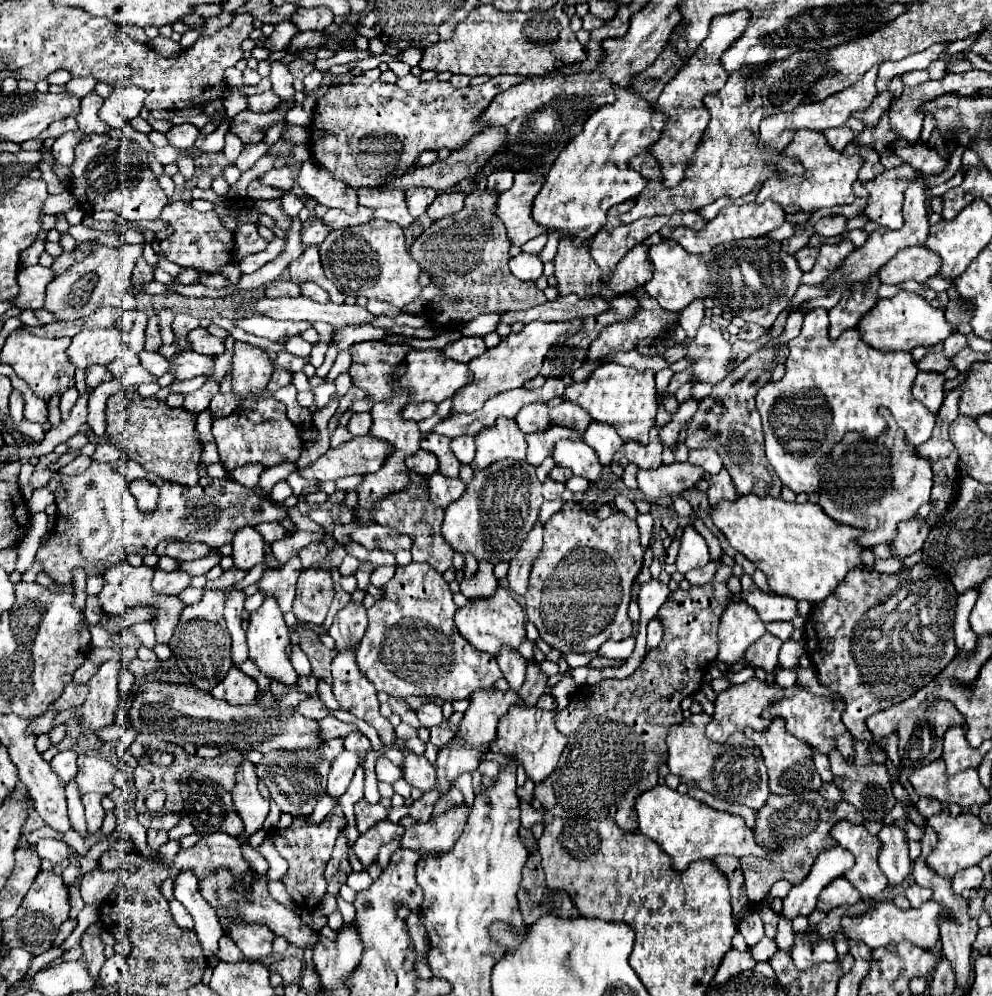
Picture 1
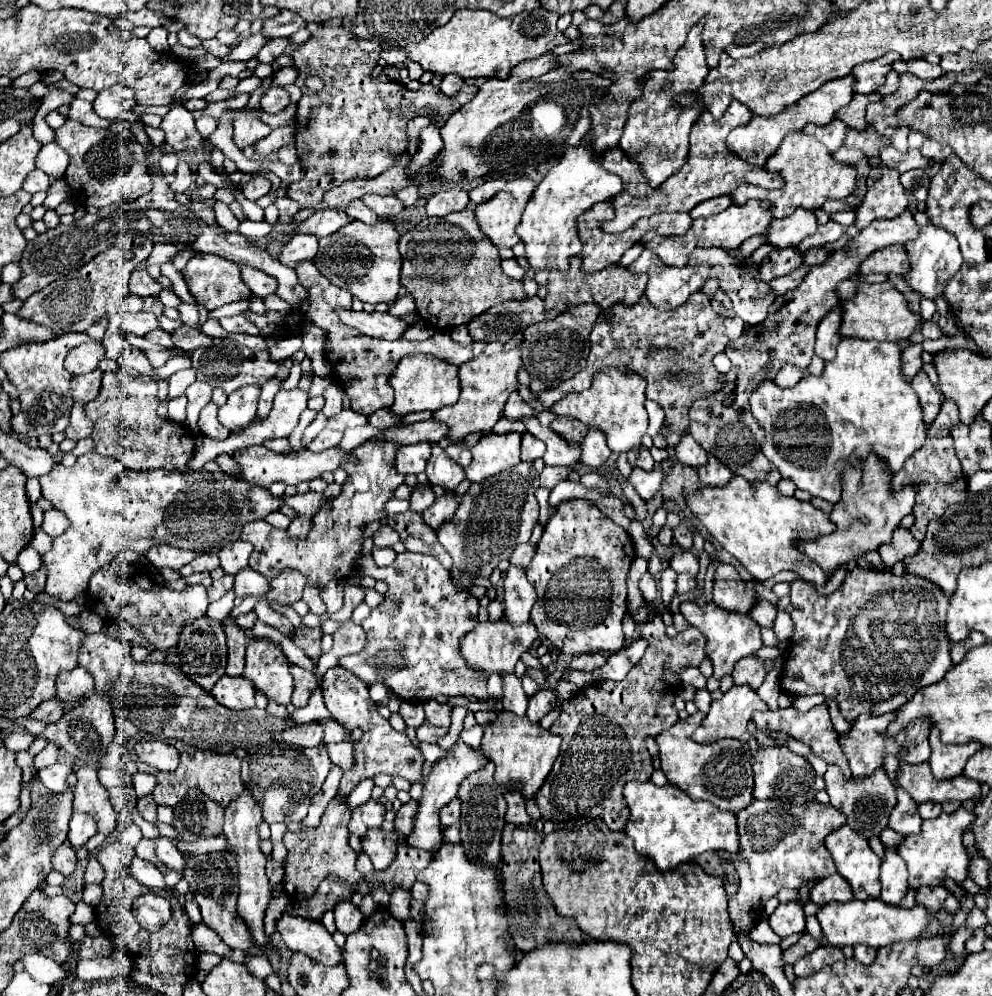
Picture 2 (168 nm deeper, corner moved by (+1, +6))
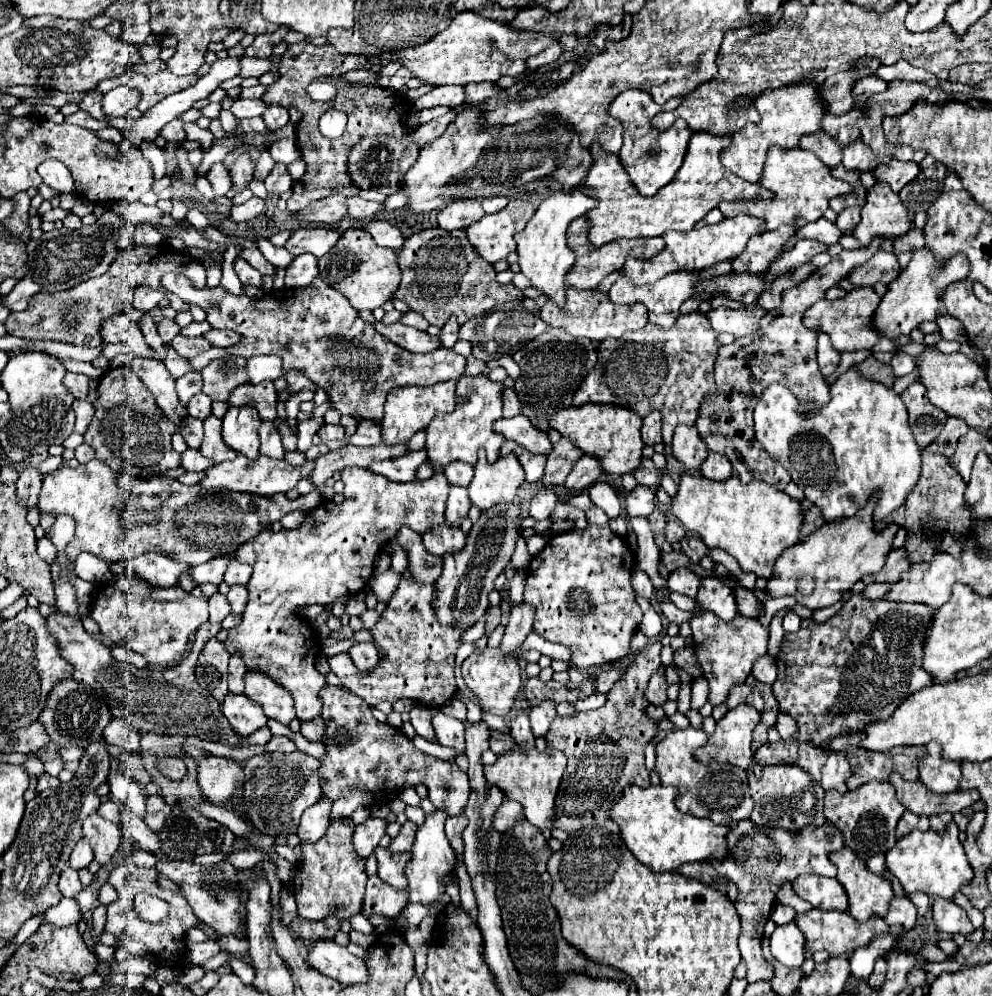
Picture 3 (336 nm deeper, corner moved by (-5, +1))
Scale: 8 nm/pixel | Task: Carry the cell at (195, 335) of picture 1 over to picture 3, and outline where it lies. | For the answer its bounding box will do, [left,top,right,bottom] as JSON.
[171,335,211,359]

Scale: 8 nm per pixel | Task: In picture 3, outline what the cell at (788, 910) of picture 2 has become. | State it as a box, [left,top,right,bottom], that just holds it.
[769,921,805,969]

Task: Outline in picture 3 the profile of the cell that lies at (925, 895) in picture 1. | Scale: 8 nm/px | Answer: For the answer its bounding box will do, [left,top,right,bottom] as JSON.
[933,899,975,937]

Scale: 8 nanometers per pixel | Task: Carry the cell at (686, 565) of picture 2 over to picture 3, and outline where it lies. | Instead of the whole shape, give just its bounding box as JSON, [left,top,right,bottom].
[667,567,701,597]

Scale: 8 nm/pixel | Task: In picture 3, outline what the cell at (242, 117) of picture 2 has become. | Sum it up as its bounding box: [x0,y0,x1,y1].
[229,151,253,191]

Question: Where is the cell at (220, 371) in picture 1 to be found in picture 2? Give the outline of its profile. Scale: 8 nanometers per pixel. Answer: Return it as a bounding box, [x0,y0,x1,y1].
[191,338,281,394]

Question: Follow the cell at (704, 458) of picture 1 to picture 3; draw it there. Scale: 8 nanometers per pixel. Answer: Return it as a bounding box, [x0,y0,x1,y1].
[673,425,707,471]

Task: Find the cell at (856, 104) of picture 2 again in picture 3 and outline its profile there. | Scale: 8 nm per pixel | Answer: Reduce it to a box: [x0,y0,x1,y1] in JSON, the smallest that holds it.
[821,109,865,147]

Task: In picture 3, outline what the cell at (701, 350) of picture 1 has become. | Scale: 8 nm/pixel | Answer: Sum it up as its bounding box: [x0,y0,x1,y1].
[641,413,663,445]

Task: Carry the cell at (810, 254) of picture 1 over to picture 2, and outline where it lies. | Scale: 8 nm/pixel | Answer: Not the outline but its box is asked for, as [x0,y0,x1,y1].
[759,248,805,282]

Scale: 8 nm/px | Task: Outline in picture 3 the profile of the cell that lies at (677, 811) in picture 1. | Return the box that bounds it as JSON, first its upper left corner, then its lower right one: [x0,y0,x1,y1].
[609,785,727,871]

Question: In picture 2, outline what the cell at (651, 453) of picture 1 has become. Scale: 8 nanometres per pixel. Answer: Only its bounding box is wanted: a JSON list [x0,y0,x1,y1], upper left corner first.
[635,446,655,470]

